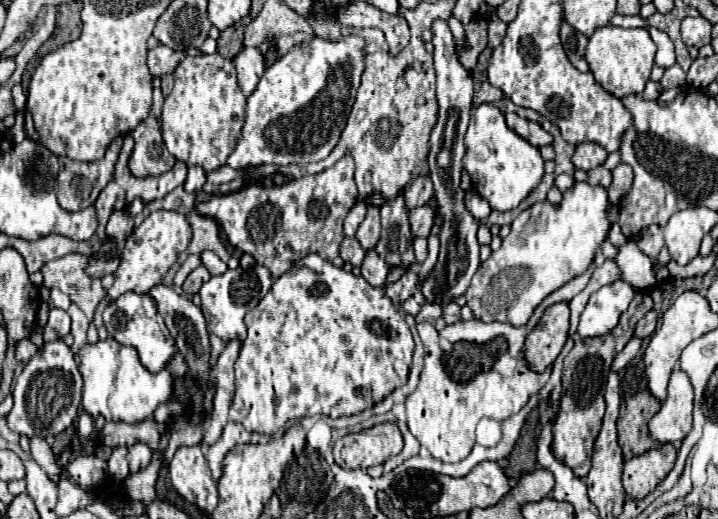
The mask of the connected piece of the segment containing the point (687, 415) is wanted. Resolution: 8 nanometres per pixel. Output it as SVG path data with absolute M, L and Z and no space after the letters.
M676 367L670 375L668 397L648 423L650 437L658 443L682 441L692 427L692 399L690 379Z

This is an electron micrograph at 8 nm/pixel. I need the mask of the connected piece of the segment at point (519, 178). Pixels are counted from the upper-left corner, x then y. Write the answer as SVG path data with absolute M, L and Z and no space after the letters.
M484 103L472 109L472 121L466 131L464 169L472 177L472 187L490 203L492 209L510 211L540 185L544 161L538 147L532 147L526 139L508 129L498 107Z

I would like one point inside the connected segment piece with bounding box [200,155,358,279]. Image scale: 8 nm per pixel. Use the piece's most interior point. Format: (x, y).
(278, 226)

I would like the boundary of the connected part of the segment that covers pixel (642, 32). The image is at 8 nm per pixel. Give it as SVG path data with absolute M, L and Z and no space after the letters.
M616 25L598 27L586 45L586 61L596 81L614 97L624 97L630 93L642 93L650 71L654 65L656 45L652 43L646 29L624 29Z

